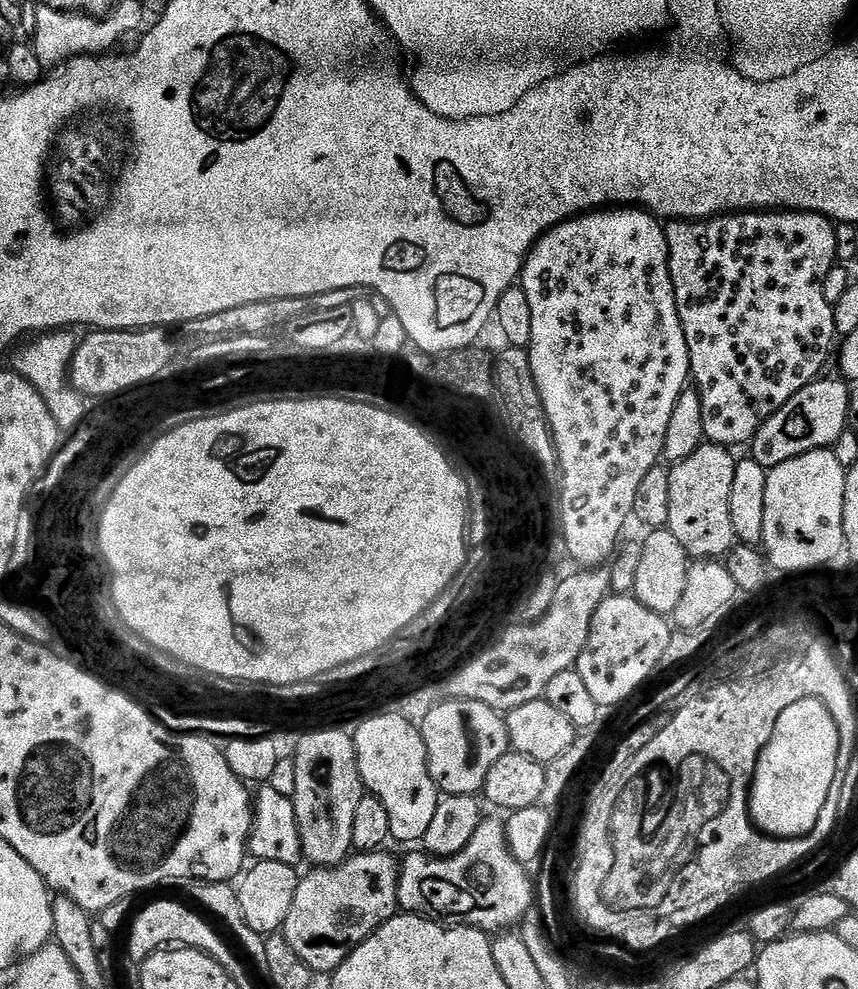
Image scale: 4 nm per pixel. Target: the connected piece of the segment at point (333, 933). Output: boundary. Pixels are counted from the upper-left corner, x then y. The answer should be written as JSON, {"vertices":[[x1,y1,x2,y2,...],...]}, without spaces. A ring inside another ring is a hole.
{"vertices":[[377,850,375,852,362,852,353,854,348,859,343,860,341,864,335,864,332,868,316,868,307,877,301,879,298,890,294,894,294,906,290,906,290,914,286,914,286,922,282,929,282,933,286,938,286,942,293,947,294,953,298,954,298,958,311,968,313,973,324,972,333,973,338,966,342,966,342,962,346,962,346,958,352,949,356,948,366,938,370,938,370,934,374,934,379,928,386,923,391,916,397,915,400,899,398,898,398,882,400,881,400,864,392,856,387,856,387,851]]}

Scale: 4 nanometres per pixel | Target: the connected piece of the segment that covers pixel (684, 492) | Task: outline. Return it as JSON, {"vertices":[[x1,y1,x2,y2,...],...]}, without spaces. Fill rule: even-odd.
{"vertices":[[723,444,700,445,690,458,677,460,670,468,670,518,667,531,682,542,684,549,692,558,724,558,738,543,734,522,730,518,730,489,734,487,734,470,737,457,733,455]]}

